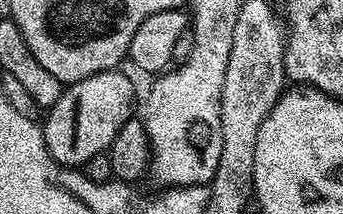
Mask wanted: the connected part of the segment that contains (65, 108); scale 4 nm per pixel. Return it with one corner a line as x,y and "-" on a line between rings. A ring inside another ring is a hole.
118,68
105,70
96,76
69,83
60,100
45,111
41,123
45,146
60,166
82,168
92,156
107,153
112,140
116,140
116,132
120,132
135,113
134,82
122,72

